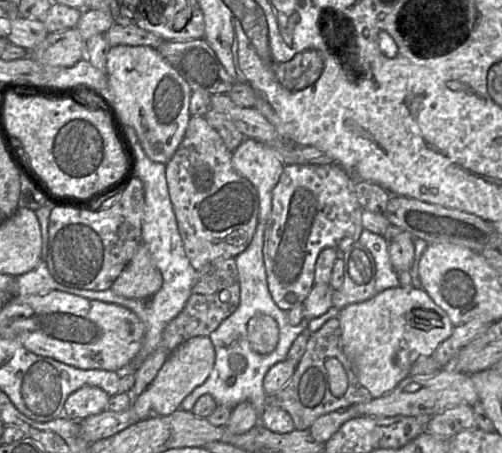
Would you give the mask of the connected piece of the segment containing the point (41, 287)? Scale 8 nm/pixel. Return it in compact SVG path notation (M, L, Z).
M41 261L35 269L16 277L16 282L18 296L39 295L52 291L60 291L86 298L86 293L91 293L91 290L70 288L55 281L45 261Z

